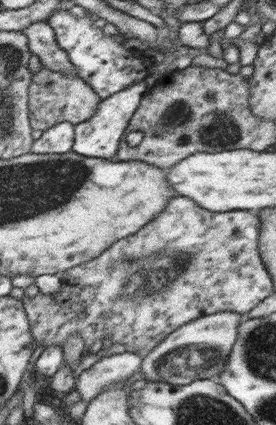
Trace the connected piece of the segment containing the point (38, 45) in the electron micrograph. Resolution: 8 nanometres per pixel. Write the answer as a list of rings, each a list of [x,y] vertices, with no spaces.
[[[47,21],[33,22],[21,31],[27,36],[29,49],[39,56],[42,65],[53,71],[79,76],[65,50],[59,47],[55,32]]]

